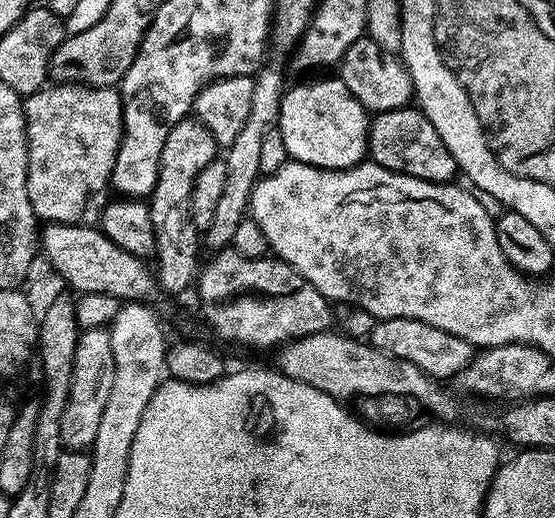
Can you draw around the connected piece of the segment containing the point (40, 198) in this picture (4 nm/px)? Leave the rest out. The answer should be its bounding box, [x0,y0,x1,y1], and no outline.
[24,84,124,223]

